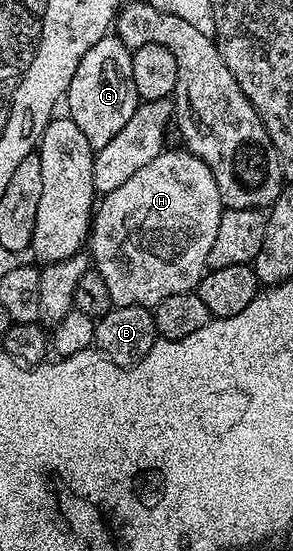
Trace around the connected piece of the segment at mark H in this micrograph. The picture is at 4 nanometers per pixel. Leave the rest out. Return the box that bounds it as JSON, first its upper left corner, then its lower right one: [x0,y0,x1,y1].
[88,148,224,307]

